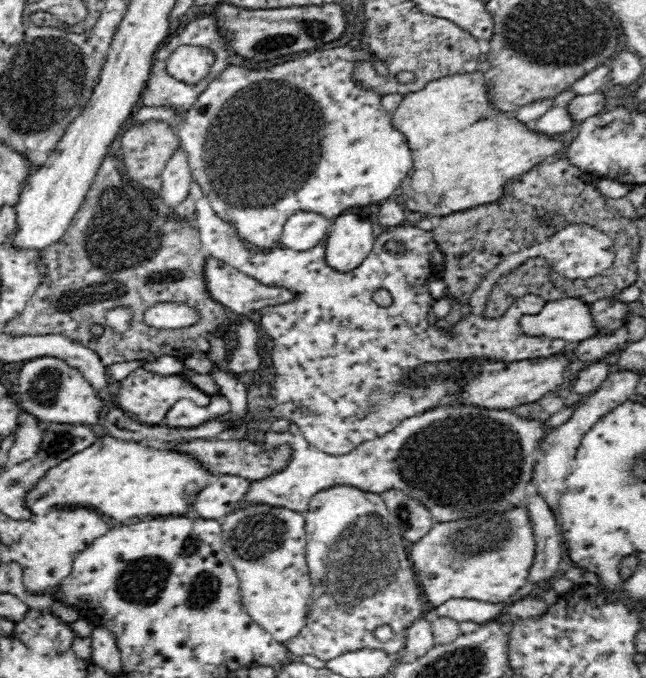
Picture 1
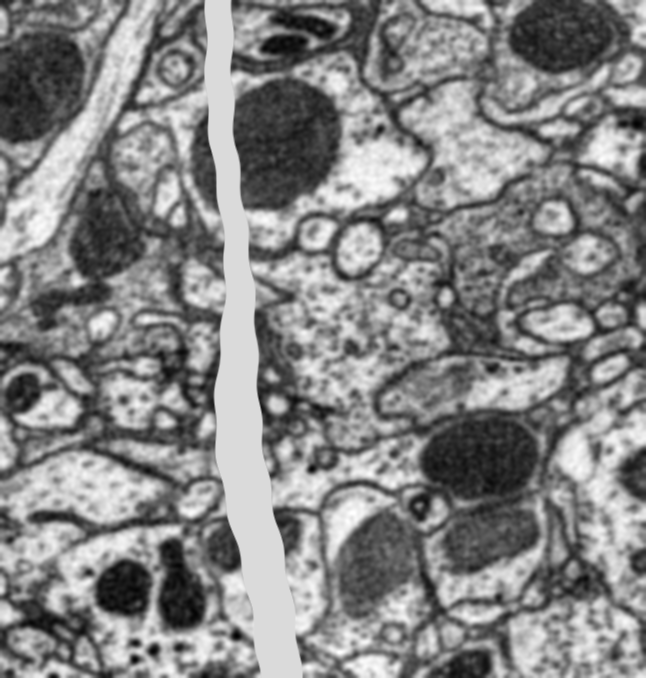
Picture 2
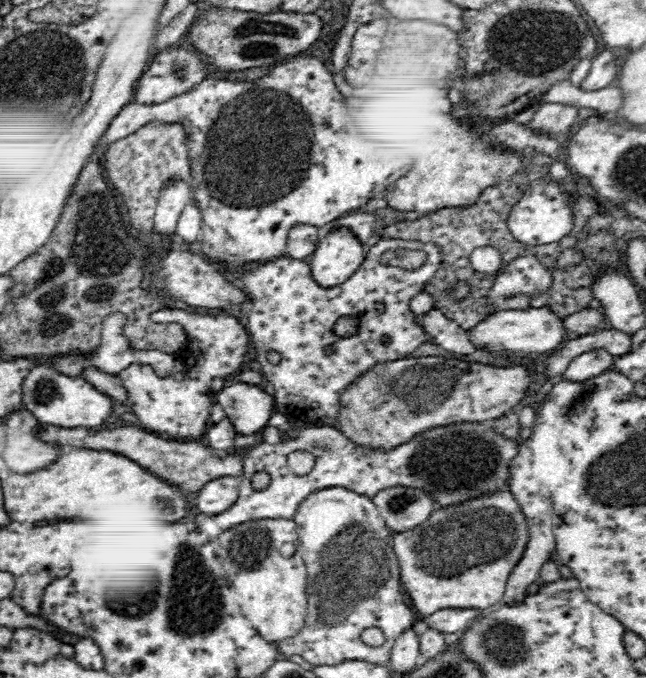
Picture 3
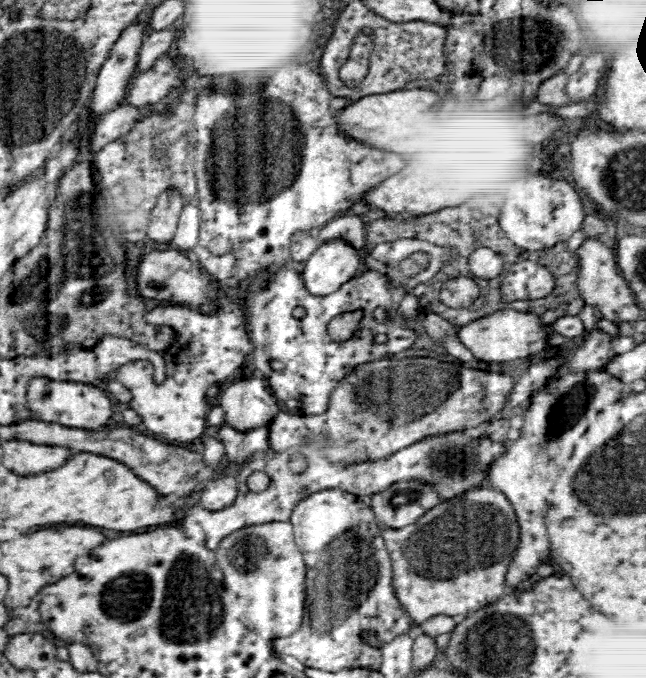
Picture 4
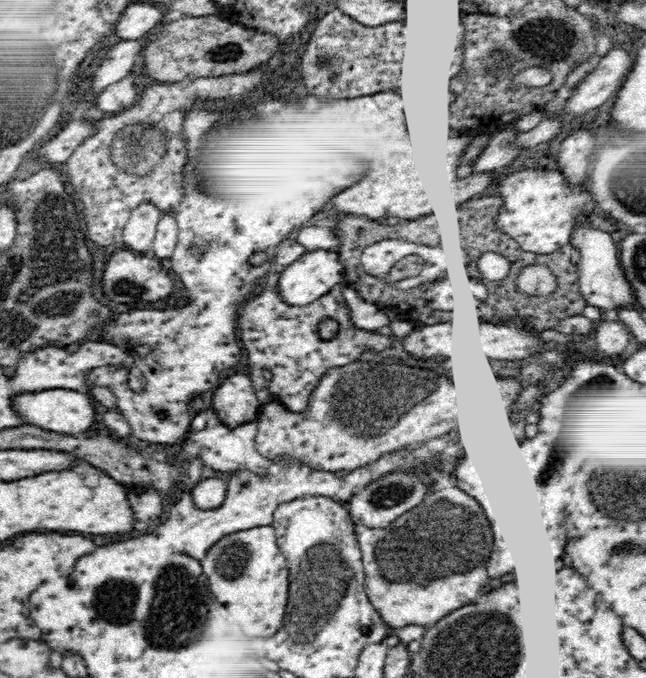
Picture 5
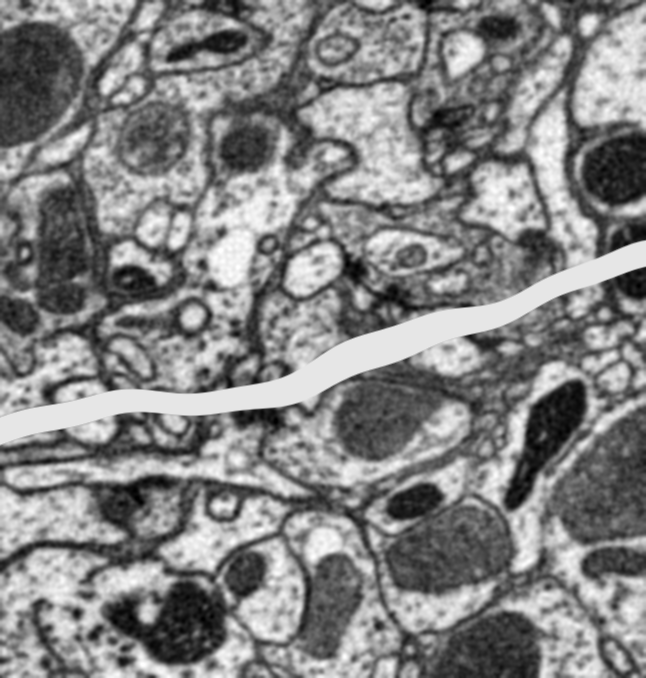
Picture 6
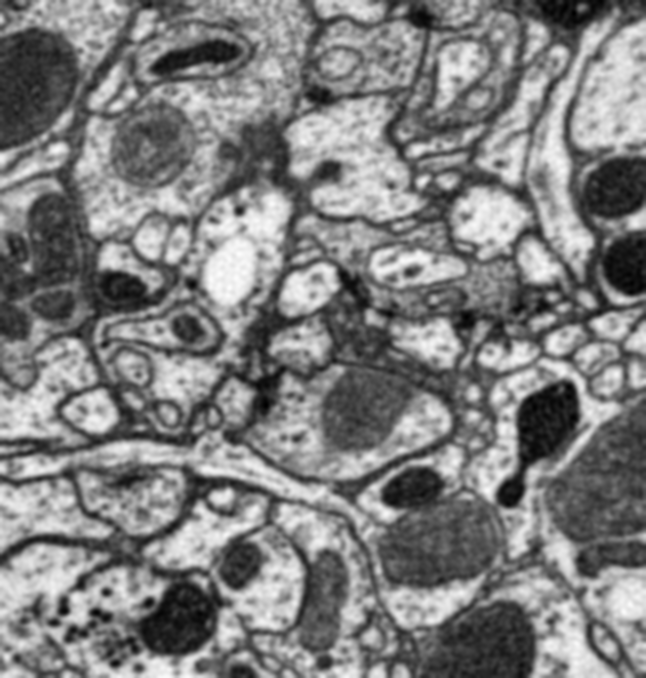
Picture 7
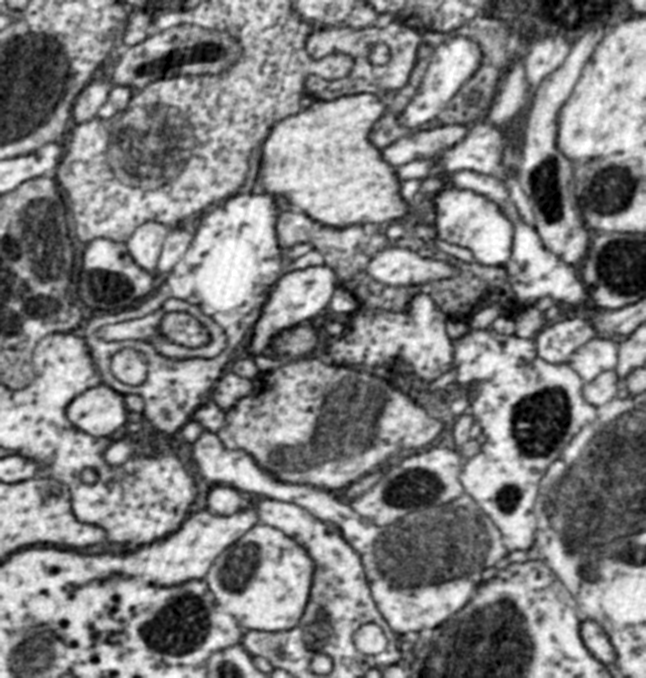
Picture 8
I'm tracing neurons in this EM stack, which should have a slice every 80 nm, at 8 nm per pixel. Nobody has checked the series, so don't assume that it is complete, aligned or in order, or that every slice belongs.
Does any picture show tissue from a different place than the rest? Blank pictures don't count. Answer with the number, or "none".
none

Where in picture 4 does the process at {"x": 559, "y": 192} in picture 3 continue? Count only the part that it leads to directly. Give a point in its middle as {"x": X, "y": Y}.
{"x": 540, "y": 212}

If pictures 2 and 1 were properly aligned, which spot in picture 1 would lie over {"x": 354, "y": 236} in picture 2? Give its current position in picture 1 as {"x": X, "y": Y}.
{"x": 339, "y": 238}

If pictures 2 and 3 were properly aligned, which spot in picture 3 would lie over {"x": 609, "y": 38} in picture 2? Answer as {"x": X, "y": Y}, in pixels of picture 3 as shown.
{"x": 594, "y": 40}

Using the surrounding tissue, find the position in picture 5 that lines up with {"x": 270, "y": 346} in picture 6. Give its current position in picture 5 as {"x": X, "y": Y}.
{"x": 261, "y": 360}

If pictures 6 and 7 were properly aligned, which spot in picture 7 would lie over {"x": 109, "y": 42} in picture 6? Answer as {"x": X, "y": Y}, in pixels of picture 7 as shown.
{"x": 110, "y": 47}

